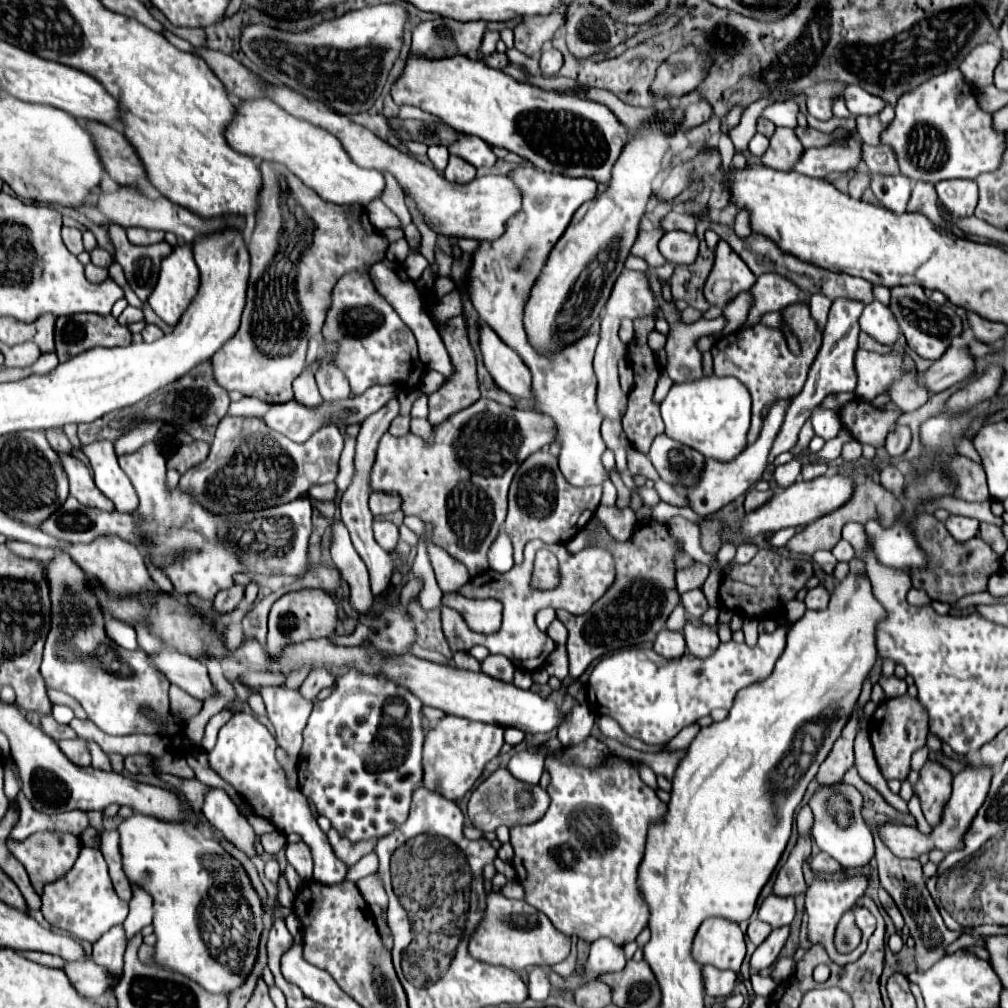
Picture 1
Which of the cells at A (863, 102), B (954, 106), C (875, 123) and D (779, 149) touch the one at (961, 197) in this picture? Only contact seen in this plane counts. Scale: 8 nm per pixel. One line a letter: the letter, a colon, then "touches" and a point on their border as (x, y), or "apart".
A: apart
B: touches (954, 178)
C: apart
D: apart

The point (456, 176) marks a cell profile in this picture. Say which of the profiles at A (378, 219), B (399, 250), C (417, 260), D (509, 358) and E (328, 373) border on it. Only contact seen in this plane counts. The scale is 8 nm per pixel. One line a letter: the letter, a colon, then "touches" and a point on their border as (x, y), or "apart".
A: apart
B: apart
C: apart
D: apart
E: apart

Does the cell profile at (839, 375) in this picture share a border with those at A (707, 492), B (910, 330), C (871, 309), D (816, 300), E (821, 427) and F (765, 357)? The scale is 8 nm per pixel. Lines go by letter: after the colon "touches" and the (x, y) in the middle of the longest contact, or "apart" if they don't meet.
A: touches (778, 431)
B: apart
C: touches (858, 318)
D: touches (827, 317)
E: touches (812, 411)
F: touches (809, 367)

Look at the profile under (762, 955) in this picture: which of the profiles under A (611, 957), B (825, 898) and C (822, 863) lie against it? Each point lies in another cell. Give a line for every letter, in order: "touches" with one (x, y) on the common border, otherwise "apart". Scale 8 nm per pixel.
A: apart
B: apart
C: apart

